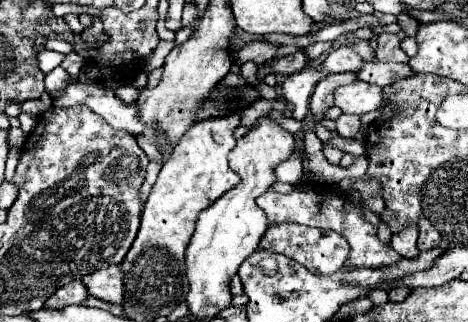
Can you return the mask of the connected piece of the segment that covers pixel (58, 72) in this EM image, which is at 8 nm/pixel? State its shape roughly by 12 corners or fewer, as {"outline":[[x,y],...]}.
{"outline":[[62,67],[52,69],[44,77],[46,93],[78,83]]}

